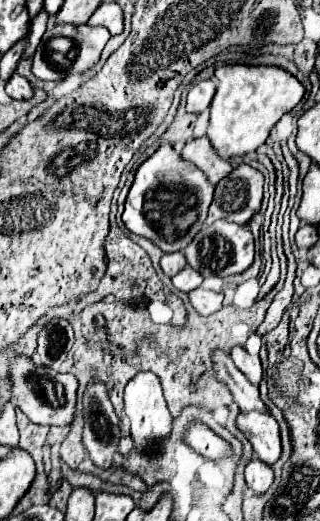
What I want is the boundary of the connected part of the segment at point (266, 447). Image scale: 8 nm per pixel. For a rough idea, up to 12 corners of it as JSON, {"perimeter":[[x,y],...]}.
{"perimeter":[[238,414],[256,456],[272,466],[282,454],[274,416]]}

